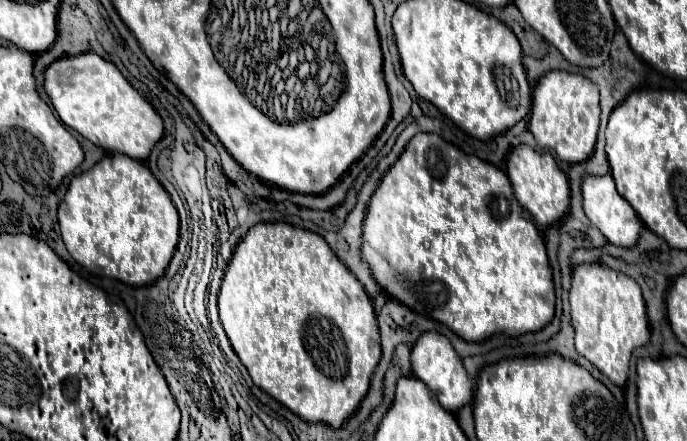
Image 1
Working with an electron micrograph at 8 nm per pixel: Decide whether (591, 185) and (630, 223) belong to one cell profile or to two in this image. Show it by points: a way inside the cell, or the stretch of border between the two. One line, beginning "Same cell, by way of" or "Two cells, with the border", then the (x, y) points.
Same cell, by way of (609, 224)

